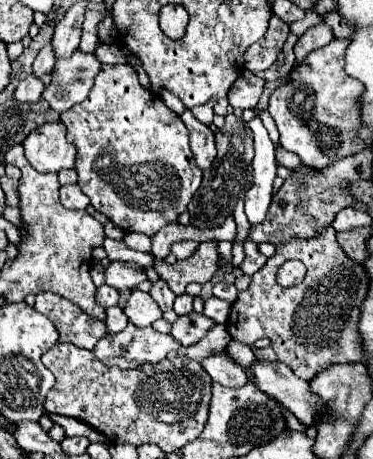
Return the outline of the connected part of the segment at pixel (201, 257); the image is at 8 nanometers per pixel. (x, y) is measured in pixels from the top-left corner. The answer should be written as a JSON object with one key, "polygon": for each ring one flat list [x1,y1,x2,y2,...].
{"polygon":[[201,242,195,256,175,264,167,264,165,260,155,258,155,270,165,282,169,282,169,288,175,295,179,296,189,282,205,284,217,272,217,242]]}

